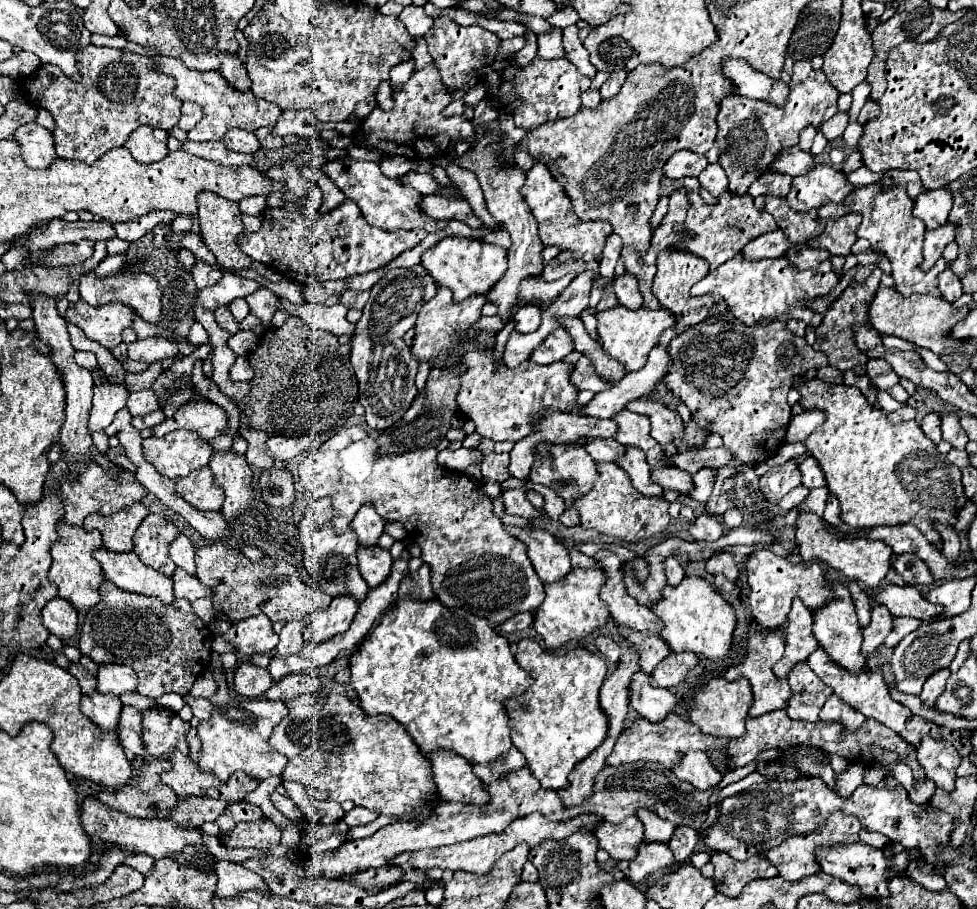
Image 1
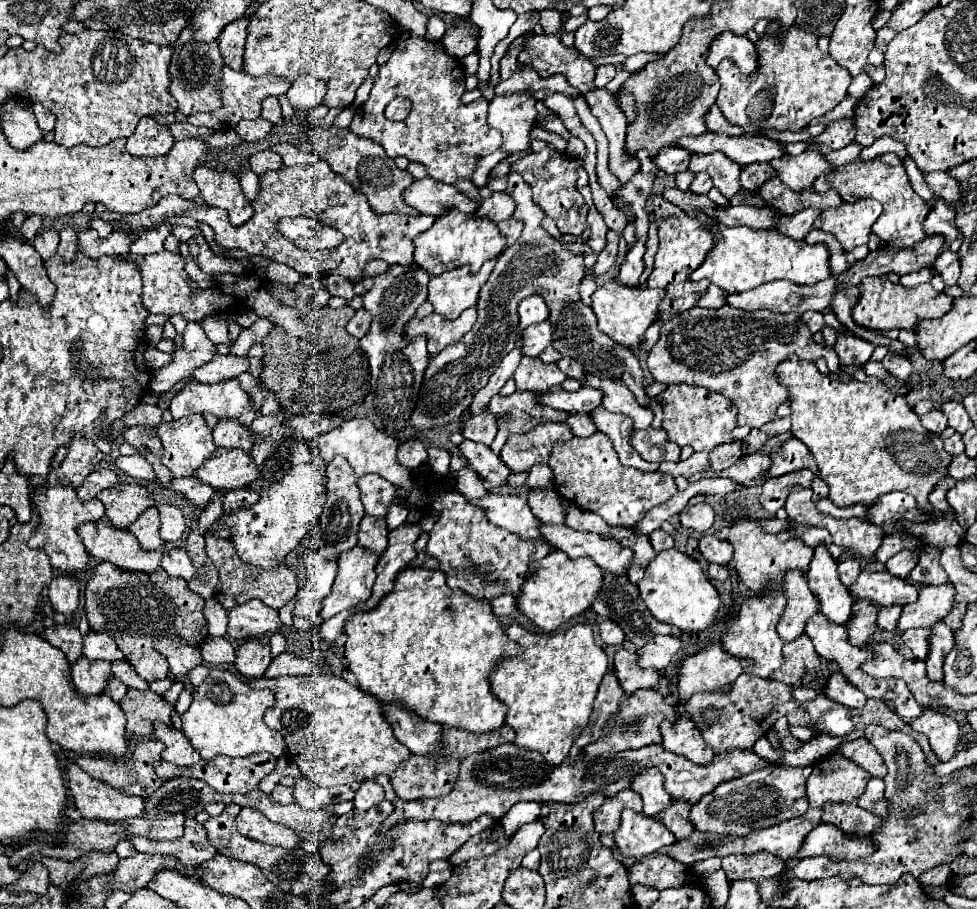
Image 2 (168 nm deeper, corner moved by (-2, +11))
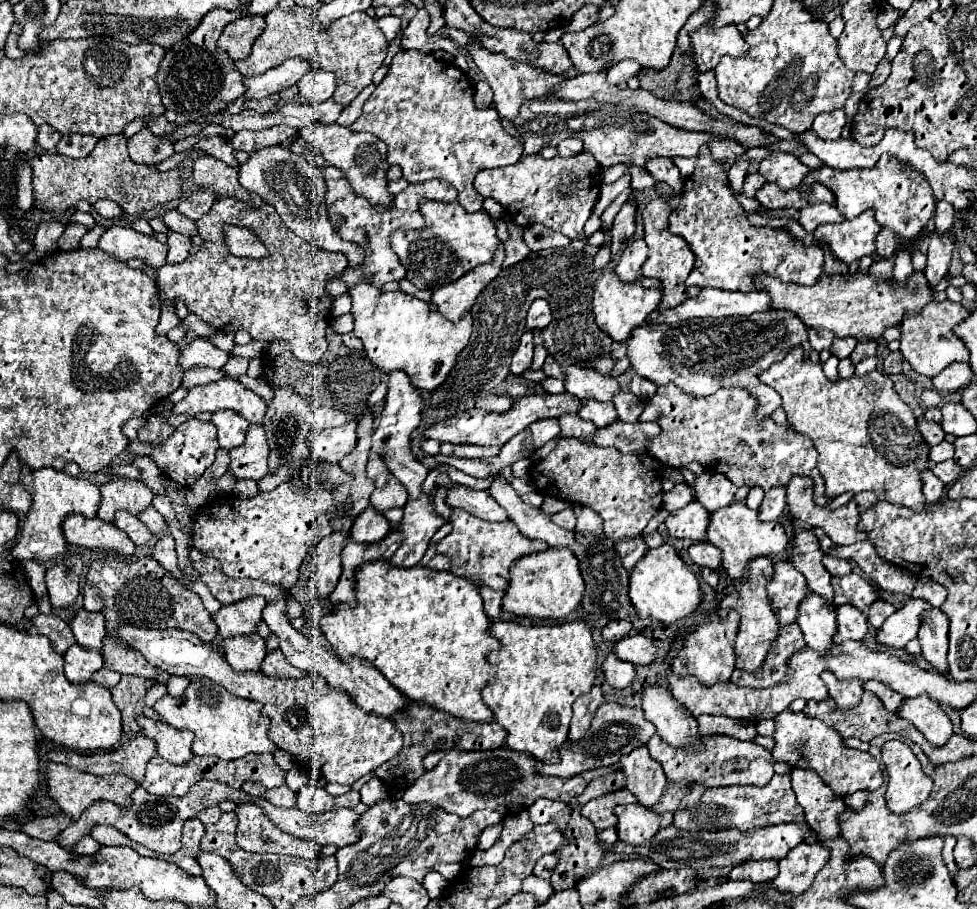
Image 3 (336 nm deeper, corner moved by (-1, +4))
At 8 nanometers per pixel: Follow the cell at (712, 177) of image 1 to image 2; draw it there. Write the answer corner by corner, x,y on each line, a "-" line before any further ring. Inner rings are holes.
724,153
692,155
688,169
692,173
706,171
708,175
712,175
714,187
718,187
726,199
732,199
742,189
738,183
740,167
734,161
730,161
728,157
724,157

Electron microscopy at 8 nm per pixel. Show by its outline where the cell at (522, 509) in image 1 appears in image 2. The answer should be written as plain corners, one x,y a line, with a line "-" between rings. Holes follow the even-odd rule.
464,439
458,449
462,451
462,455
468,459
468,463
484,477
488,479
492,485
502,485
506,483
508,477
508,467
500,461
498,455
492,453
492,449
488,445
480,445
474,441

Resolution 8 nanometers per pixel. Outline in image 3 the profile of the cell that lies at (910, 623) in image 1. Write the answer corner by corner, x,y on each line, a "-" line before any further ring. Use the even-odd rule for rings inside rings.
877,600
877,602
869,608
869,612
867,612
867,620
869,620
869,624
871,624
875,630
879,630
879,628
883,626
883,622
885,622
893,612
895,612
893,604
889,604
889,602
885,602
885,600

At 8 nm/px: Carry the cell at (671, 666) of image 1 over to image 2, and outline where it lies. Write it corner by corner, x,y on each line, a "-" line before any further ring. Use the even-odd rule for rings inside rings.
676,635
668,637
654,637
644,647
636,649
638,665
652,667
652,669
664,669
670,665
672,657
680,651
680,639

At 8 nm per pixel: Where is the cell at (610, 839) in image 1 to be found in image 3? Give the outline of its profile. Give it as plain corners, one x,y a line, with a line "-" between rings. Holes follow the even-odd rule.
621,788
617,792
611,792
611,796
601,796
601,798
587,802
583,806
581,814
585,818
589,818
597,830
613,828
613,826
617,826
617,816
615,816
613,810
619,804
623,804
623,806
637,804
637,798
631,792
627,792
627,788

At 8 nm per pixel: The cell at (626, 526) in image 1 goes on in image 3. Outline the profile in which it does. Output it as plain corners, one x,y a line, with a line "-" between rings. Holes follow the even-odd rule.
559,438
555,450
531,470
535,490
563,502
589,506
603,518
605,536
613,542
637,538
653,514
663,506
661,474
639,468
639,456
623,454
617,448
603,448
575,438

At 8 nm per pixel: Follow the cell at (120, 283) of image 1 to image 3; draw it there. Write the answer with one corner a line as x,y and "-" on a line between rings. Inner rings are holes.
223,198
197,222
197,228
201,228
205,240
201,250
181,264
163,264
155,270
159,300
175,306
181,298
191,314
197,314
217,330
235,332
243,328
253,340
287,340
299,360
309,364
319,362
327,350
325,328
331,312
331,296
325,284
347,266
347,258
341,252
323,252
307,244
307,240
299,238
283,224
269,204
249,210
235,198
-
223,224
235,224
257,232
269,256
263,260
231,256
225,246

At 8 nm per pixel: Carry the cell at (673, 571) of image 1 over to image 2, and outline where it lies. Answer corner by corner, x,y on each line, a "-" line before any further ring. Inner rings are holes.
662,529
652,531
652,533
650,533
650,541
652,541
652,547
654,547
656,551
664,551
664,549
674,547
674,539
672,539
666,531
662,531

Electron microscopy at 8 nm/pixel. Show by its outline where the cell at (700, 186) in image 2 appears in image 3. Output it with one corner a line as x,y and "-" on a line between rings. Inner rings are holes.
701,148
695,172
683,184
683,200
669,216
669,230
673,234
683,236
695,254
695,266
687,278
687,286
753,292
759,290
757,280
761,276
775,276
781,282
813,286
823,274
823,250
819,246
803,246
801,242
795,242
795,238
783,228
751,226
745,220
745,210
739,206
739,202
731,196
727,188
727,168
723,168
723,164
719,164
717,160
711,160
711,152
707,152
707,148

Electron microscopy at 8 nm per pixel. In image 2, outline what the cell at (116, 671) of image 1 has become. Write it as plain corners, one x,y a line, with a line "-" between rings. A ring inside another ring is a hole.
92,629
82,637
82,653
90,661
96,661
96,659
104,659
104,661
124,659
124,655
120,653
120,649
112,641
112,637
108,637
108,633
94,633

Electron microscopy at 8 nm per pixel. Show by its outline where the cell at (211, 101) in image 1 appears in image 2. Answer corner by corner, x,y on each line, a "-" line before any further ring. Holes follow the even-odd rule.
224,67
222,71
222,107
218,107
212,113
192,113
188,117
188,123
192,125
202,125
214,131
224,131
236,127
238,121
242,119
258,119
260,117
260,101
274,95
280,97
290,89
290,81
284,81
284,77
252,77
244,71
234,71
230,67

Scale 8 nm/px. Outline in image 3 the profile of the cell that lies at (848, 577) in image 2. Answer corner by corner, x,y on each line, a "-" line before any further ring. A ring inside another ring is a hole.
825,556
823,564
831,572
831,576
845,576
845,574
851,572
849,560
839,560
839,558
833,558
833,556

